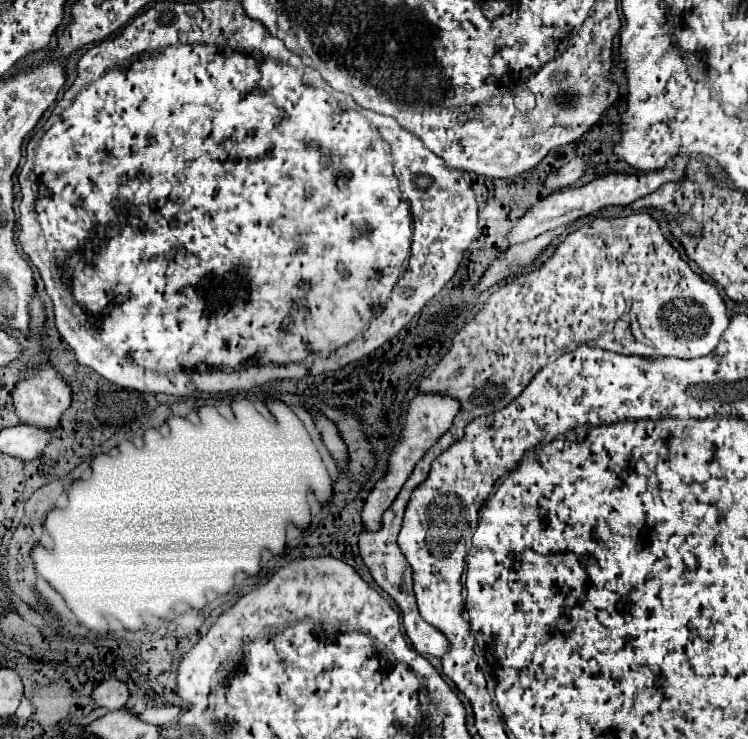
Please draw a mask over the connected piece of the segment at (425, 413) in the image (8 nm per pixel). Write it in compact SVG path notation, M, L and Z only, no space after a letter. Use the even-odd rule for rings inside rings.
M425 393L417 395L407 409L407 419L401 429L399 441L393 447L393 453L389 457L387 473L377 481L377 487L385 489L385 485L389 485L389 467L415 467L415 463L423 457L423 451L427 451L437 441L437 437L441 437L451 427L451 421L457 415L457 411L459 411L459 403L455 399L425 395Z

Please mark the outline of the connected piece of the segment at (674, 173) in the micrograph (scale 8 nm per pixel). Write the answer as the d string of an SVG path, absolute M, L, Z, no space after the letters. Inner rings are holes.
M677 155L671 159L671 163L659 171L649 171L649 173L637 173L637 175L625 175L625 173L607 173L607 175L601 175L589 183L585 183L583 187L575 187L575 189L565 189L565 191L557 191L557 193L551 193L543 199L539 199L533 207L529 207L525 211L523 217L519 217L513 225L513 229L507 233L507 241L509 245L515 245L515 243L523 243L523 241L529 241L529 239L535 239L539 237L541 233L547 233L547 231L553 231L553 229L559 229L563 225L569 225L581 217L587 217L587 215L593 215L597 213L599 209L605 209L609 205L613 207L619 207L619 205L631 205L633 201L637 201L639 197L645 197L649 193L653 193L655 189L659 189L663 183L669 183L669 181L683 181L685 179L685 169L687 169L687 163L689 163L689 157L687 155Z

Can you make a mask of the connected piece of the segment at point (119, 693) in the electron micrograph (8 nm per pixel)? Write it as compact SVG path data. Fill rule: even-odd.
M109 679L109 681L103 681L99 683L93 693L91 693L91 699L95 701L95 705L107 709L107 711L119 711L123 709L125 701L129 697L129 691L127 691L127 685L117 681L117 679Z

